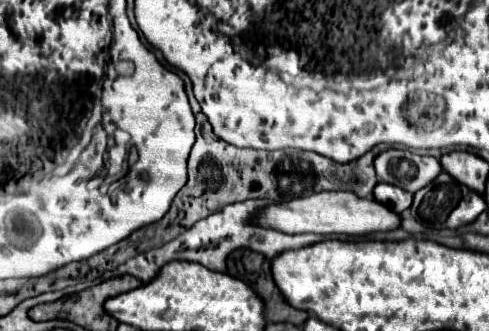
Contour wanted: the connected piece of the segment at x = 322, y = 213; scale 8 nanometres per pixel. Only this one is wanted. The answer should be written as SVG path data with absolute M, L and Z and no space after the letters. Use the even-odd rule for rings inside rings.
M322 191L310 197L292 199L280 205L270 205L258 215L260 225L272 225L284 233L346 233L346 235L368 235L378 231L394 231L402 227L402 217L382 205L380 201L366 197L360 199L350 191Z

